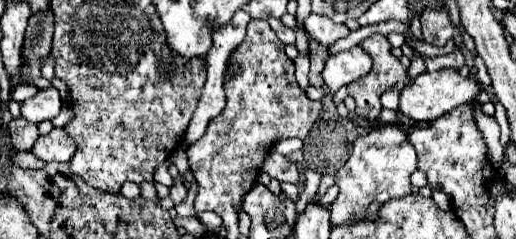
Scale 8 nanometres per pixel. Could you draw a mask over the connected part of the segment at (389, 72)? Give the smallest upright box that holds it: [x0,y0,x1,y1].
[347,35,413,119]

